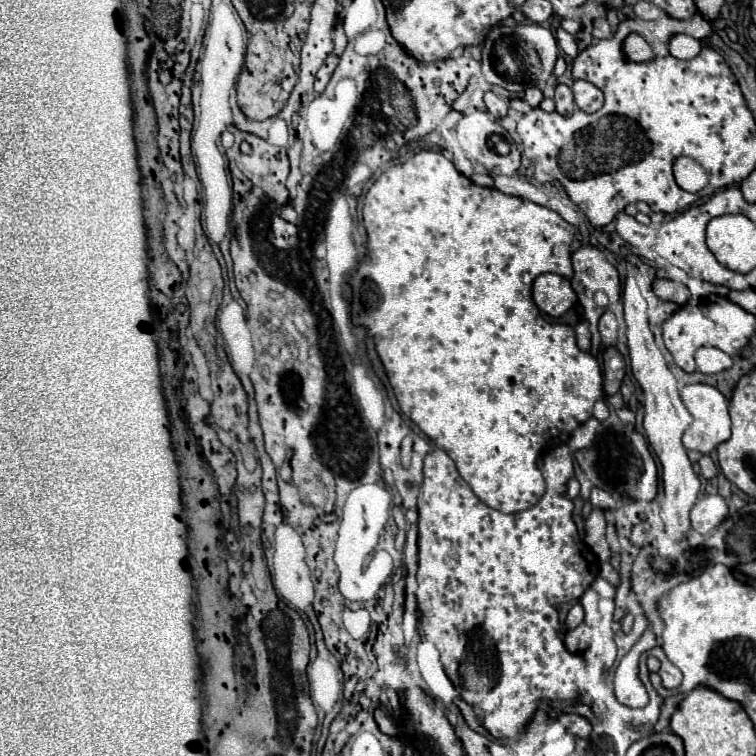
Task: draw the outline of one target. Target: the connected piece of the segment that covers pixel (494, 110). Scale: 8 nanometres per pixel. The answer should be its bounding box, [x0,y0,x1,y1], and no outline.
[484,91,508,119]

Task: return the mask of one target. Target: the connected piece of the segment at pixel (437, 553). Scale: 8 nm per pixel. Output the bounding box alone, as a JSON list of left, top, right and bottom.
[416,445,594,739]

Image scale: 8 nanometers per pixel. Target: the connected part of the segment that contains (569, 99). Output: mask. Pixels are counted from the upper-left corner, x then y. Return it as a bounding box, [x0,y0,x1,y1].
[554,85,574,115]

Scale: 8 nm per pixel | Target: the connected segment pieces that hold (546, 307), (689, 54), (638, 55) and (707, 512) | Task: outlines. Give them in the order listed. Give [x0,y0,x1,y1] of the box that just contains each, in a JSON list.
[[532,273,577,318],[668,35,702,59],[624,35,652,63],[690,495,728,535]]

